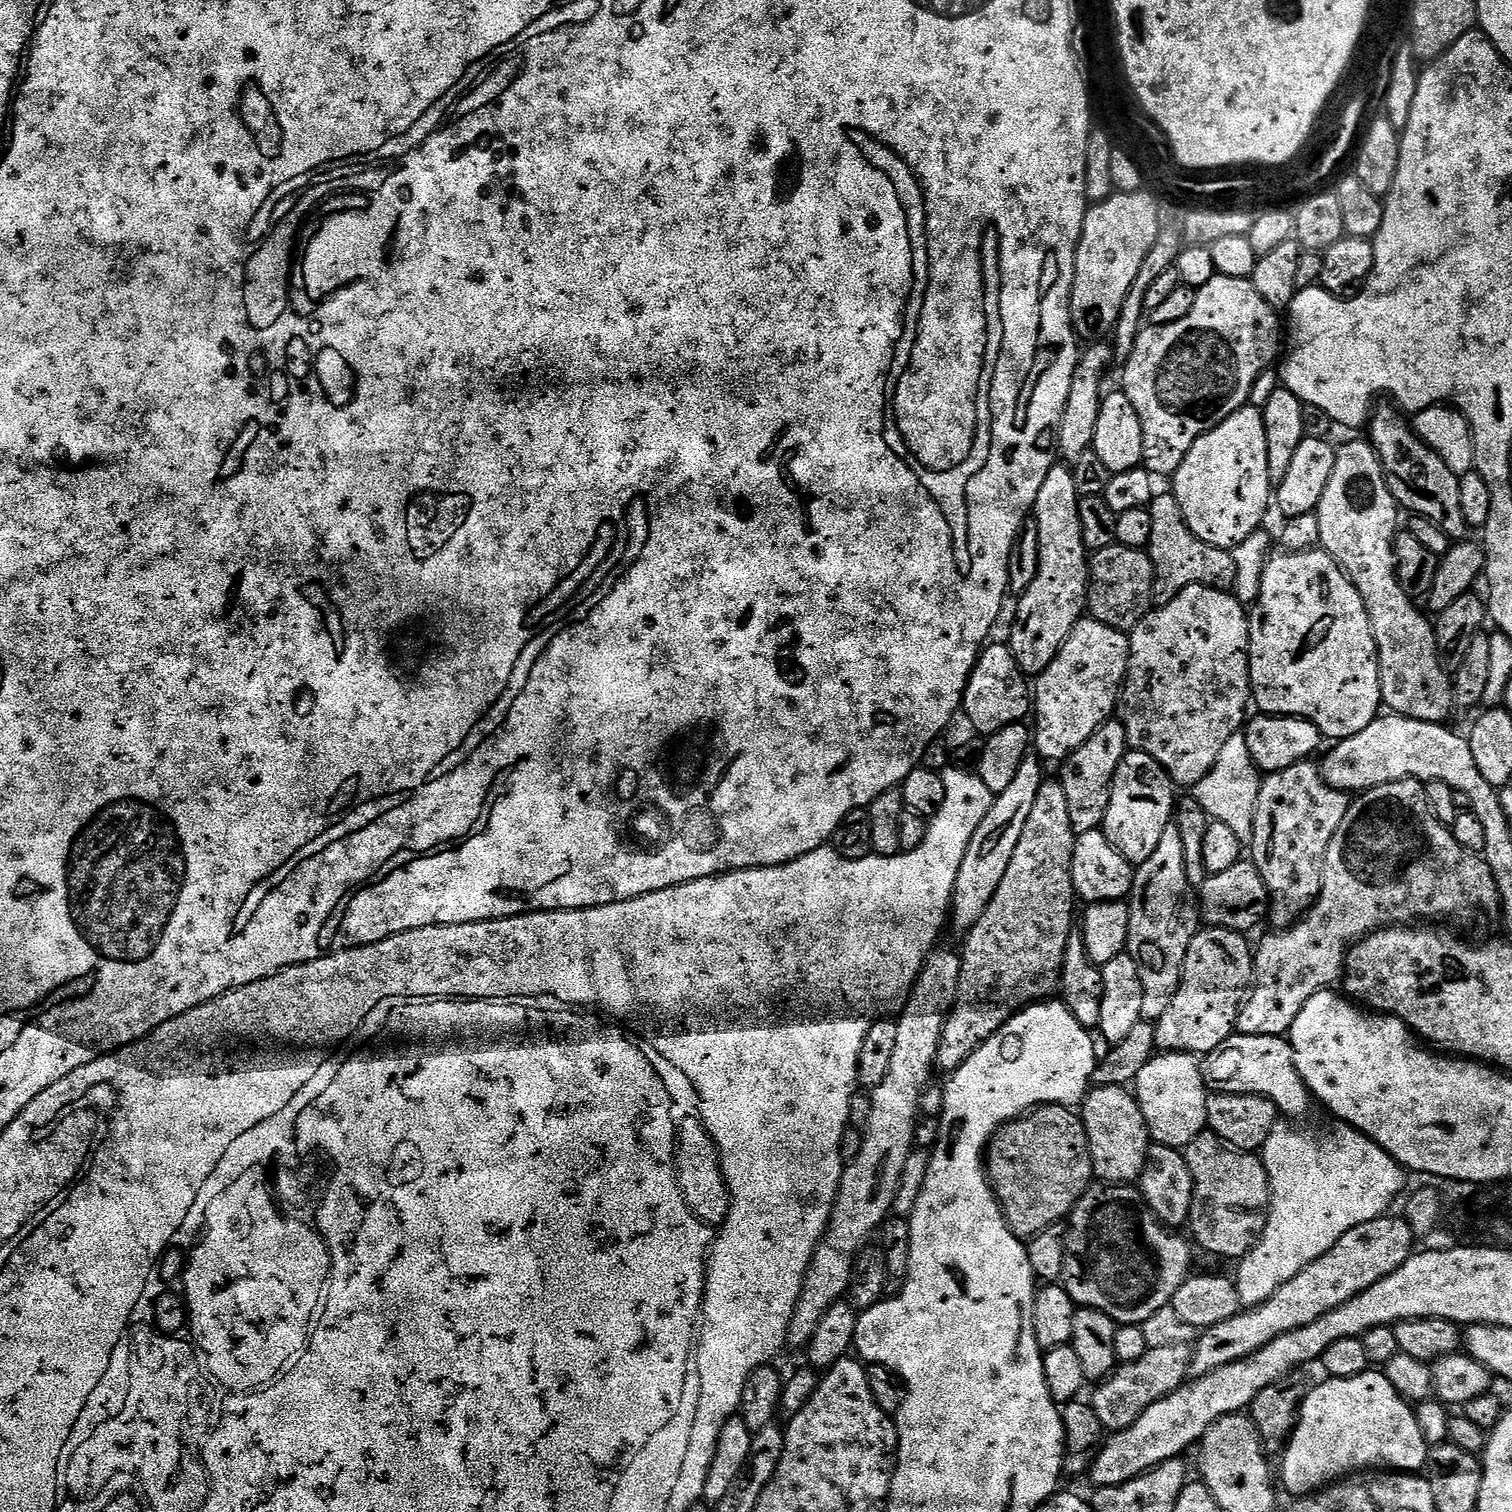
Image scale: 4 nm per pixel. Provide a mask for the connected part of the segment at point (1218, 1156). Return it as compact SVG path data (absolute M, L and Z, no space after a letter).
M1205 1130L1186 1149L1188 1165L1196 1179L1196 1195L1199 1207L1204 1207L1204 1232L1208 1237L1204 1244L1216 1256L1243 1258L1260 1243L1268 1225L1272 1206L1272 1179L1268 1177L1268 1165L1256 1152L1245 1152L1227 1144L1211 1130Z

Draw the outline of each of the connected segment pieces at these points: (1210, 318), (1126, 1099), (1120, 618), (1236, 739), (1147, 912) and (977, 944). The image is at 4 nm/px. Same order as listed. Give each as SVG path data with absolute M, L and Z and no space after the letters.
M1217 274L1214 278L1210 278L1210 282L1206 282L1206 286L1202 286L1197 291L1194 310L1190 310L1190 314L1186 314L1186 318L1178 318L1178 322L1170 322L1169 324L1152 324L1151 326L1141 327L1140 336L1136 339L1134 350L1126 357L1125 364L1128 365L1124 368L1122 391L1130 398L1130 402L1134 402L1134 410L1138 410L1138 418L1142 422L1144 434L1143 467L1147 468L1153 477L1175 477L1177 470L1180 469L1186 458L1186 454L1190 454L1190 446L1194 446L1194 442L1198 442L1198 438L1202 438L1202 434L1214 430L1226 418L1230 418L1230 414L1234 414L1239 408L1245 407L1249 403L1254 382L1267 368L1273 367L1281 355L1280 320L1276 316L1279 316L1277 309L1272 308L1270 302L1266 302L1266 298L1262 298L1262 294L1258 294L1258 290L1252 285L1251 279L1243 280L1242 278L1230 278Z
M1096 1086L1089 1091L1083 1105L1082 1115L1088 1131L1088 1140L1092 1145L1092 1159L1098 1165L1098 1172L1109 1176L1112 1182L1136 1182L1145 1175L1150 1164L1150 1153L1154 1148L1154 1137L1150 1131L1150 1121L1144 1111L1144 1105L1128 1093L1124 1086Z
M1112 544L1106 550L1091 553L1088 569L1087 611L1091 619L1116 628L1125 634L1142 622L1154 604L1152 591L1156 585L1156 571L1147 551Z
M1243 731L1235 732L1222 746L1222 754L1218 754L1218 762L1198 782L1195 788L1191 789L1190 795L1202 806L1212 820L1226 822L1234 834L1238 834L1241 842L1251 841L1252 831L1254 830L1254 820L1256 818L1256 807L1258 806L1258 796L1262 783L1262 773L1252 761L1250 746L1246 746L1246 738Z
M1169 826L1166 834L1162 834L1162 842L1158 842L1158 850L1154 850L1154 854L1150 854L1148 860L1143 860L1135 869L1132 878L1132 890L1130 893L1130 934L1128 935L1127 951L1138 962L1138 970L1142 978L1142 990L1144 991L1142 998L1142 1014L1145 1021L1155 1022L1162 1018L1162 1014L1166 1014L1166 1009L1170 1006L1170 1002L1174 1002L1174 994L1178 994L1178 986L1180 979L1184 973L1184 963L1186 962L1186 954L1190 950L1190 942L1196 937L1197 932L1202 927L1202 913L1200 910L1200 902L1198 899L1197 889L1190 882L1186 870L1186 850L1182 842L1182 834L1179 827Z
M1056 778L1045 779L1034 798L1034 810L1030 810L1030 818L1026 818L1026 830L1022 830L1022 838L1018 838L1014 858L1010 858L1010 866L1006 866L998 894L994 894L980 921L967 933L968 941L962 947L960 962L960 993L948 1016L936 1055L939 1071L945 1074L957 1072L968 1061L970 1054L980 1049L1009 1018L1032 1004L1051 1001L1055 997L1052 995L1061 991L1064 959L1068 944L1074 939L1072 911L1078 905L1072 881L1077 835L1070 822L1070 802L1066 800L1064 785Z

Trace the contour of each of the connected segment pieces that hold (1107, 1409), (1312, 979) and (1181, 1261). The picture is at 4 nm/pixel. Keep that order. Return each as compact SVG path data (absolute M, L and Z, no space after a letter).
M1187 1344L1158 1346L1149 1348L1146 1354L1142 1354L1142 1358L1138 1358L1138 1362L1121 1363L1090 1397L1091 1406L1098 1418L1102 1418L1105 1429L1114 1433L1134 1426L1140 1416L1150 1410L1150 1406L1184 1387L1192 1372L1193 1353L1193 1349Z
M1399 780L1398 782L1383 784L1377 788L1369 788L1367 792L1357 795L1349 803L1344 825L1338 830L1338 834L1334 834L1334 838L1330 842L1330 850L1326 858L1324 889L1318 898L1318 902L1308 911L1300 923L1294 924L1290 928L1273 931L1271 933L1273 936L1266 937L1264 945L1255 949L1256 979L1248 999L1245 1000L1244 1006L1240 1010L1240 1017L1236 1020L1236 1032L1241 1036L1287 1037L1291 1033L1298 1014L1302 1014L1302 1008L1306 1006L1306 1002L1310 1002L1310 998L1314 998L1314 994L1327 992L1333 986L1341 983L1346 972L1348 954L1352 951L1352 947L1382 928L1396 925L1408 926L1413 922L1440 922L1436 920L1453 920L1454 923L1461 924L1462 927L1469 928L1472 932L1478 931L1479 928L1488 928L1491 924L1497 923L1499 925L1502 920L1502 903L1498 882L1494 880L1490 866L1484 861L1483 855L1463 848L1454 838L1451 827L1436 817L1428 801L1428 789L1421 781Z
M1136 1186L1108 1187L1112 1188L1101 1194L1096 1209L1088 1216L1088 1225L1080 1236L1080 1257L1077 1260L1075 1257L1071 1265L1066 1287L1068 1293L1076 1299L1077 1305L1104 1312L1112 1317L1117 1325L1143 1325L1144 1321L1150 1318L1150 1314L1158 1314L1158 1310L1171 1305L1174 1294L1188 1279L1193 1271L1192 1248L1182 1237L1167 1232L1172 1230L1165 1227L1141 1189L1139 1192Z

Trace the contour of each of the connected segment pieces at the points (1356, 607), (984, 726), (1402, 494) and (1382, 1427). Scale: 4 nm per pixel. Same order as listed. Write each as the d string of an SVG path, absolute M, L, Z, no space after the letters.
M1283 550L1269 555L1268 564L1262 574L1262 590L1250 612L1250 646L1248 661L1250 662L1250 678L1252 679L1252 700L1260 707L1261 713L1270 716L1298 716L1301 720L1309 720L1318 726L1321 737L1329 741L1349 740L1354 734L1366 730L1370 722L1374 722L1382 712L1380 698L1380 655L1376 649L1376 639L1372 623L1368 617L1366 606L1358 594L1358 590L1350 582L1348 575L1340 568L1340 564L1328 552L1323 550Z
M989 643L981 651L968 679L962 705L963 715L968 715L969 722L981 732L977 733L987 738L1006 726L1027 721L1033 708L1029 677L1018 666L1011 647L1007 643Z
M1395 407L1392 408L1375 409L1370 420L1370 443L1376 447L1376 453L1384 463L1388 485L1392 487L1396 503L1401 509L1408 511L1409 508L1409 513L1424 516L1434 522L1452 541L1467 541L1470 529L1462 510L1461 477L1450 470L1443 458L1416 435L1409 421L1407 424L1403 420L1405 417Z
M1369 1370L1363 1372L1361 1376L1355 1376L1354 1378L1342 1378L1337 1380L1335 1378L1325 1379L1325 1384L1317 1383L1313 1387L1312 1391L1308 1393L1307 1398L1304 1399L1303 1406L1300 1407L1300 1418L1296 1422L1296 1428L1292 1432L1291 1439L1288 1440L1288 1446L1282 1453L1282 1459L1284 1459L1284 1465L1278 1468L1278 1472L1284 1475L1285 1488L1293 1492L1293 1497L1303 1498L1313 1495L1337 1482L1343 1481L1345 1478L1351 1477L1353 1474L1360 1474L1363 1468L1372 1468L1368 1470L1395 1470L1400 1474L1416 1474L1421 1471L1420 1467L1425 1463L1426 1465L1430 1460L1430 1445L1427 1440L1424 1439L1424 1432L1420 1428L1420 1423L1416 1417L1413 1405L1404 1397L1398 1394L1398 1390L1394 1390L1394 1386L1389 1382L1387 1375L1380 1370Z

